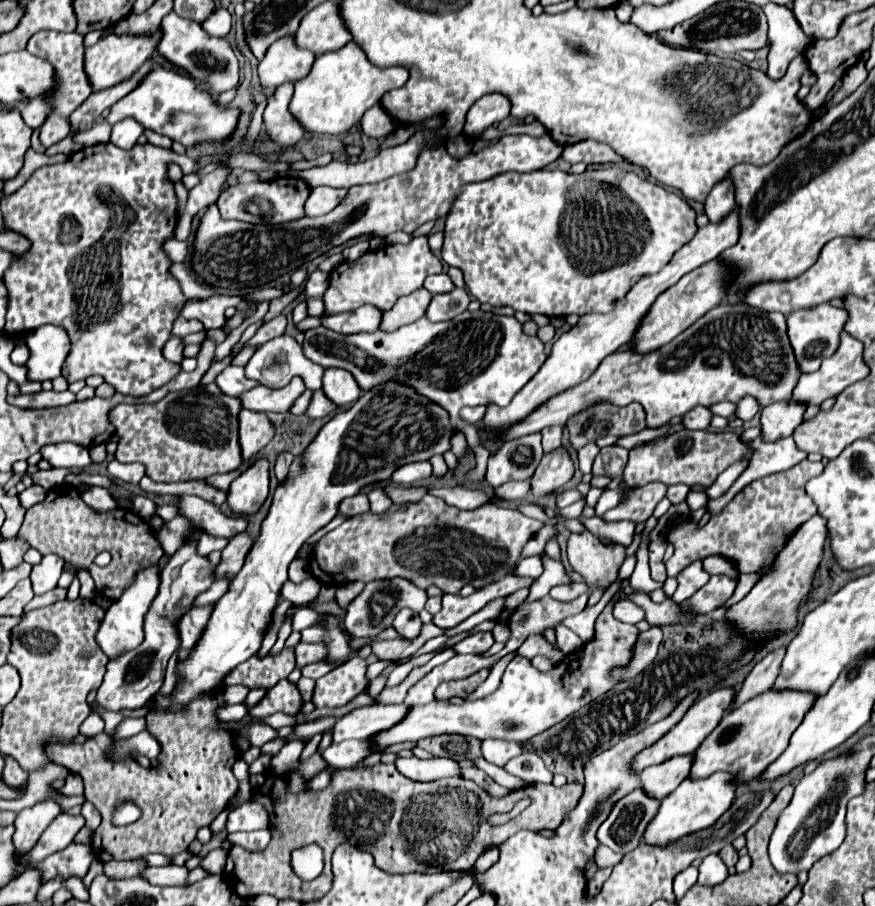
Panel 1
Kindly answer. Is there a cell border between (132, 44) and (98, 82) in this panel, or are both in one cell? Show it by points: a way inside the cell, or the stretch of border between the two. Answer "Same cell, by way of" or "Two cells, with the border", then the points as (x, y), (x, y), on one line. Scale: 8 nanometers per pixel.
Same cell, by way of (107, 67)

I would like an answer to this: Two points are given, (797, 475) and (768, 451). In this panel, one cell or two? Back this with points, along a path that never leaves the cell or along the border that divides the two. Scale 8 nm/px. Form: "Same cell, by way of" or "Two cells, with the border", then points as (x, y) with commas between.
Two cells, with the border (718, 513), (731, 500), (731, 497), (736, 496), (748, 484), (760, 478), (765, 478), (770, 474), (787, 470), (798, 464), (798, 462), (807, 459)

